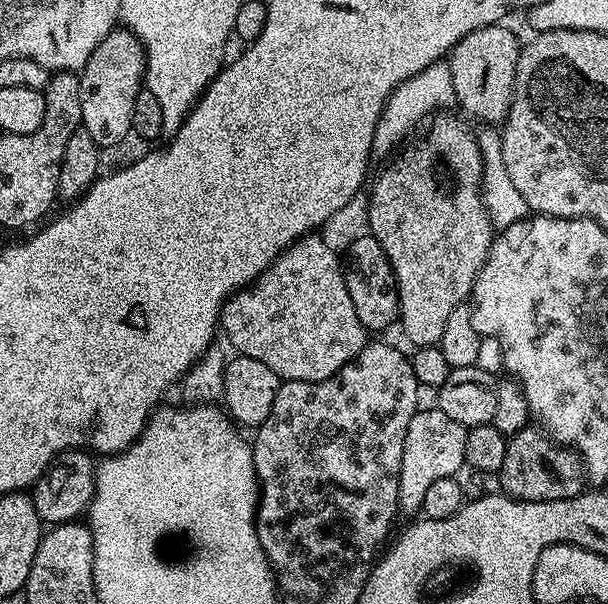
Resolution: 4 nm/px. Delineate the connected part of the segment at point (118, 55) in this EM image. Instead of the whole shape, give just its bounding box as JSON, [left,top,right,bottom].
[78,26,147,150]

